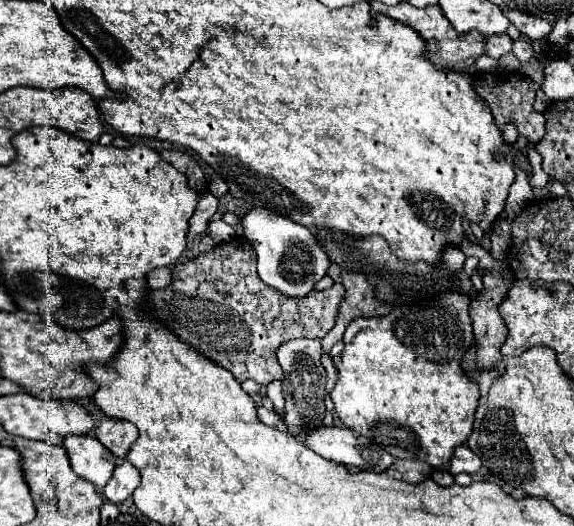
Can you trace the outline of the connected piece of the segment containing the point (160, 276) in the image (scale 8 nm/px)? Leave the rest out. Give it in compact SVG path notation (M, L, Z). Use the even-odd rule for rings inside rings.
M169 267L153 269L153 271L147 275L147 281L149 281L149 287L151 287L151 289L163 289L163 287L167 287L167 285L173 281L171 269L169 269Z

